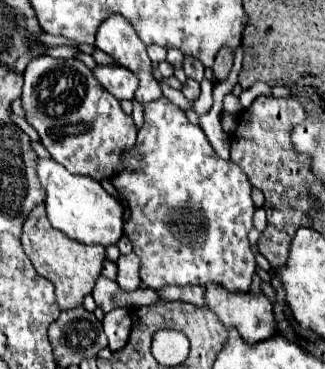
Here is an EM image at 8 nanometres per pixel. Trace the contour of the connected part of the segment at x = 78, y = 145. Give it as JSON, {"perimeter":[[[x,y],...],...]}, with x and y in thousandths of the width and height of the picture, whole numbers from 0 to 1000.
{"perimeter":[[[148,146],[105,157],[74,190],[68,293],[80,304],[80,325],[111,347],[123,385],[154,412],[154,423],[222,472],[265,472],[308,493],[320,482],[351,482],[382,461],[382,412],[406,407],[418,385],[418,341],[406,331],[406,314],[388,314],[375,304],[369,276],[332,244],[320,244],[320,233],[308,233],[258,168],[234,157],[185,163]]]}

